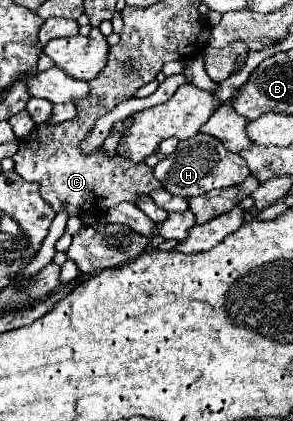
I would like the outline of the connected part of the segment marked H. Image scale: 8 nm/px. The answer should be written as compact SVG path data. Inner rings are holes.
M200 132L200 134L196 134L196 138L178 142L176 150L156 164L154 176L164 184L164 188L172 196L192 198L192 196L206 194L214 188L236 186L236 184L244 182L250 174L248 174L248 166L246 166L244 158L240 158L240 154L224 150L224 146L220 146L220 142L216 142L216 138Z

